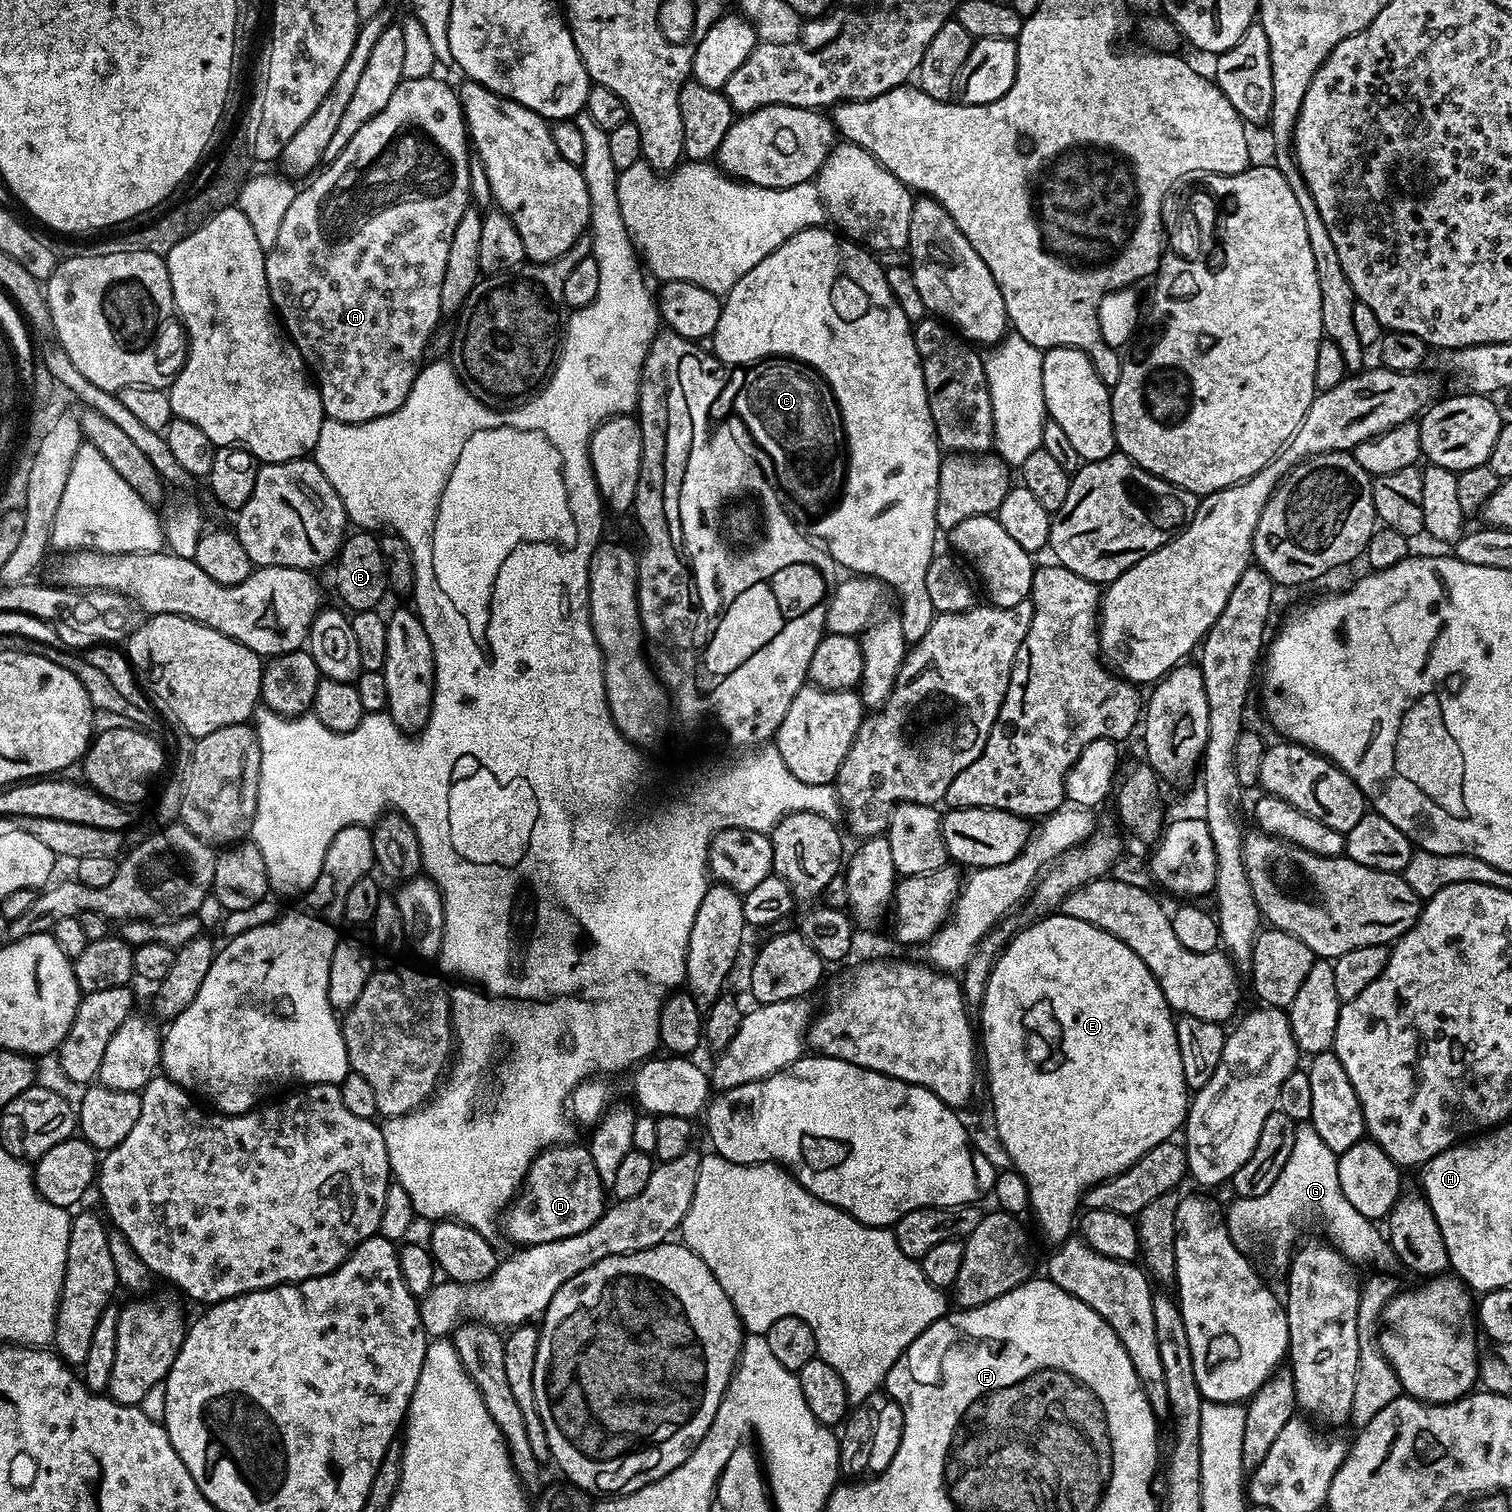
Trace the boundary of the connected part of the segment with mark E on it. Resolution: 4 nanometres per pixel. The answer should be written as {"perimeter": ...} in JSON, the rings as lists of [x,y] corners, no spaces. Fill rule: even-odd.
{"perimeter":[[[1063,914],[1041,915],[1033,924],[1026,925],[1021,932],[1019,929],[1013,935],[1003,952],[997,956],[996,965],[988,975],[986,994],[978,1006],[978,1012],[982,1064],[988,1067],[988,1096],[992,1099],[992,1120],[996,1123],[996,1136],[1012,1163],[1009,1165],[1015,1172],[1022,1174],[1030,1190],[1030,1212],[1036,1215],[1036,1224],[1041,1234],[1052,1246],[1059,1246],[1073,1235],[1074,1221],[1081,1211],[1083,1198],[1093,1186],[1122,1174],[1134,1166],[1138,1158],[1154,1150],[1154,1146],[1173,1139],[1183,1129],[1184,1119],[1188,1117],[1190,1089],[1186,1074],[1182,1072],[1182,1054],[1178,1050],[1177,1017],[1166,1002],[1154,974],[1150,974],[1146,962],[1142,962],[1142,958],[1138,958],[1138,954],[1134,954],[1126,942],[1114,938],[1114,934],[1098,926],[1090,926],[1090,922],[1078,922],[1078,918]]]}

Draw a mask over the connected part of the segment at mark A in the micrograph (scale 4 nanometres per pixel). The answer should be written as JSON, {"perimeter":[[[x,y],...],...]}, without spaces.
{"perimeter":[[[435,75],[405,79],[394,90],[390,102],[386,102],[383,110],[378,110],[370,122],[346,142],[346,150],[334,158],[332,164],[317,171],[305,188],[297,191],[294,202],[290,202],[290,210],[286,210],[286,218],[282,218],[282,226],[278,229],[278,242],[267,249],[264,257],[266,266],[266,282],[270,290],[272,307],[279,323],[304,355],[314,377],[322,398],[324,415],[329,420],[346,422],[347,424],[364,424],[374,418],[382,418],[402,402],[410,394],[410,386],[419,375],[425,363],[424,351],[429,351],[432,335],[438,331],[439,320],[442,320],[440,299],[442,298],[442,277],[446,274],[446,257],[450,251],[450,238],[454,238],[454,229],[462,219],[462,214],[470,206],[471,180],[468,169],[470,155],[470,137],[464,123],[464,111],[460,108],[460,97],[455,87],[451,88],[444,80],[436,80]]]}

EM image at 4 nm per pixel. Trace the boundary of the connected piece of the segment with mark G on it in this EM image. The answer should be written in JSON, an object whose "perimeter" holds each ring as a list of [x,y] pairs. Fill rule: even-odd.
{"perimeter":[[[1300,1122],[1296,1125],[1296,1141],[1294,1142],[1294,1151],[1290,1153],[1290,1159],[1287,1160],[1286,1166],[1282,1166],[1282,1174],[1278,1174],[1277,1181],[1274,1182],[1274,1186],[1270,1186],[1270,1190],[1266,1190],[1266,1194],[1262,1194],[1258,1198],[1246,1198],[1245,1196],[1233,1199],[1233,1204],[1230,1203],[1226,1208],[1226,1215],[1228,1217],[1228,1229],[1230,1230],[1230,1234],[1232,1235],[1233,1242],[1240,1247],[1241,1250],[1249,1250],[1248,1248],[1252,1248],[1256,1244],[1256,1240],[1261,1240],[1262,1243],[1265,1244],[1266,1247],[1272,1251],[1272,1256],[1277,1260],[1281,1266],[1287,1265],[1290,1260],[1290,1253],[1297,1247],[1298,1239],[1296,1240],[1296,1235],[1299,1234],[1300,1231],[1304,1228],[1304,1223],[1307,1220],[1321,1220],[1324,1223],[1324,1232],[1323,1235],[1327,1237],[1329,1241],[1335,1247],[1339,1248],[1340,1253],[1345,1256],[1345,1258],[1350,1261],[1353,1265],[1359,1266],[1359,1264],[1369,1264],[1372,1270],[1375,1270],[1377,1273],[1399,1273],[1401,1271],[1402,1265],[1400,1263],[1400,1259],[1396,1257],[1394,1254],[1394,1250],[1392,1249],[1392,1243],[1388,1241],[1387,1235],[1383,1231],[1380,1232],[1375,1223],[1373,1221],[1367,1220],[1365,1216],[1362,1214],[1358,1214],[1358,1210],[1354,1210],[1354,1206],[1350,1206],[1350,1202],[1346,1199],[1346,1194],[1342,1194],[1342,1182],[1338,1182],[1338,1154],[1334,1150],[1330,1150],[1330,1146],[1326,1146],[1326,1142],[1322,1142],[1321,1135],[1318,1134],[1318,1131],[1315,1130],[1314,1126],[1311,1122]]]}

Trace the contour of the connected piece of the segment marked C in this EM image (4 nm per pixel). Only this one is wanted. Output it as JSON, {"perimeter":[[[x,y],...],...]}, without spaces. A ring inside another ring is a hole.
{"perimeter":[[[760,352],[760,356],[752,356],[742,365],[744,377],[740,380],[740,389],[736,392],[736,416],[739,427],[745,433],[750,432],[753,442],[757,445],[755,451],[762,457],[764,476],[774,485],[784,509],[791,514],[793,520],[802,526],[802,531],[810,540],[820,541],[820,524],[828,520],[828,516],[836,516],[840,512],[840,504],[844,504],[844,496],[848,496],[848,480],[852,480],[852,432],[848,432],[848,416],[844,416],[844,404],[840,404],[840,392],[836,392],[836,384],[832,384],[832,376],[820,368],[820,364],[812,364],[808,356],[796,356],[796,352]]]}

